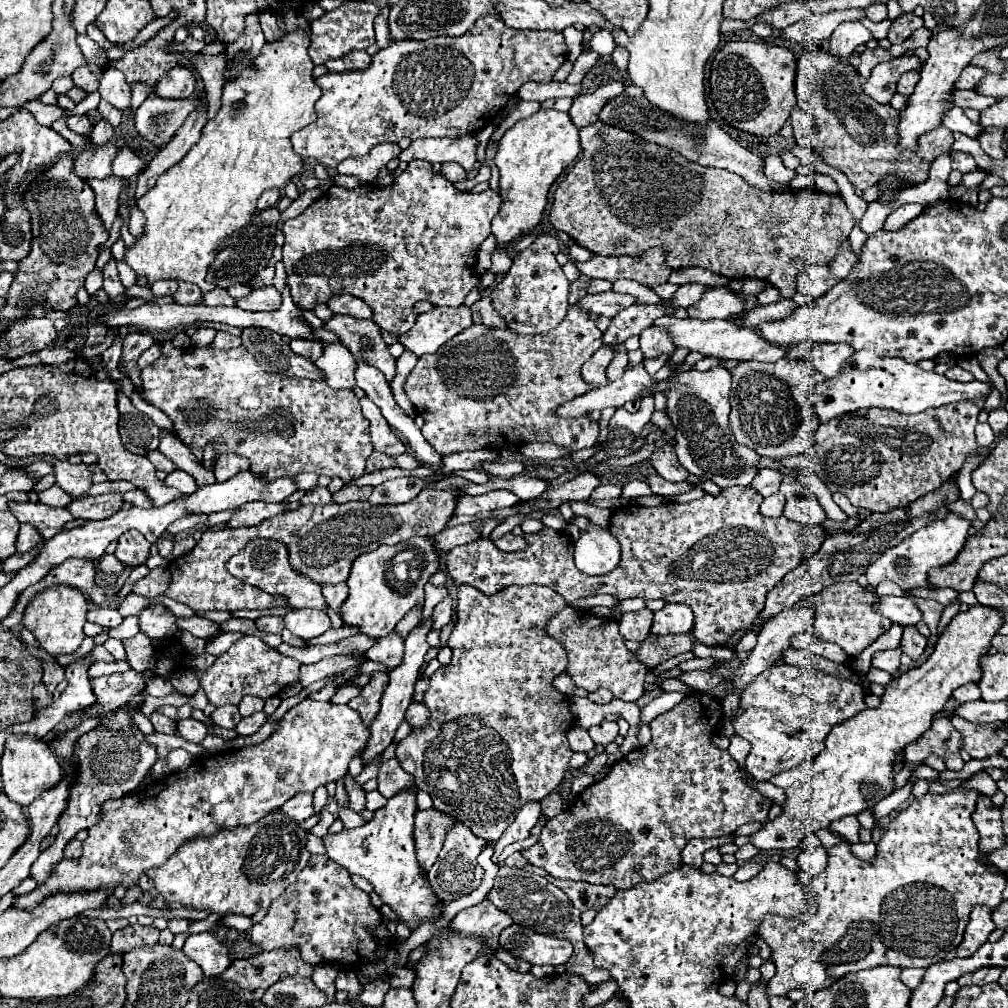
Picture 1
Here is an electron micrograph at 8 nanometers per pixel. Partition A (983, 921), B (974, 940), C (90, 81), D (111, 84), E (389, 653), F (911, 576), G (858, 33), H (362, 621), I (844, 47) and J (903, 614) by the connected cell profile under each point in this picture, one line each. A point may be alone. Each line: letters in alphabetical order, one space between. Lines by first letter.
A B
C
D
E
F
G I
H
J

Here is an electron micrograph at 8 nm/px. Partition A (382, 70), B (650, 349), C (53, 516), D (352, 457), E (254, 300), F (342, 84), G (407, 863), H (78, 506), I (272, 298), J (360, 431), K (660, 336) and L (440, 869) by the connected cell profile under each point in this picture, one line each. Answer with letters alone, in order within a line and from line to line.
A F
B K
C
D J
E I
G
H
L

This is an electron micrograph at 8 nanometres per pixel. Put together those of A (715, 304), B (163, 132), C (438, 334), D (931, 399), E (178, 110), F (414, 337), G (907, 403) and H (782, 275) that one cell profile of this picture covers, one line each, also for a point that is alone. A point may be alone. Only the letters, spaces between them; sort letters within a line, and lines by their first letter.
A
B E
C F
D G
H

